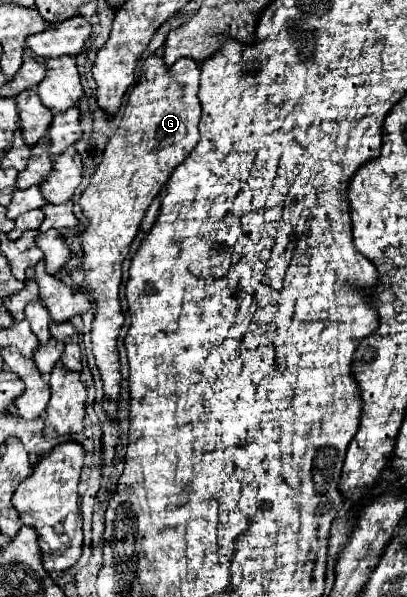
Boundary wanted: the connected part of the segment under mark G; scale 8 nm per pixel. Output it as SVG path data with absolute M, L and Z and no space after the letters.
M150 54L142 62L140 80L130 92L124 118L106 144L102 162L80 196L82 214L90 220L90 226L80 236L84 250L82 264L78 270L70 272L70 276L76 286L82 286L90 294L96 306L92 322L92 352L104 382L104 410L110 418L116 416L116 400L122 380L116 352L116 338L124 324L124 314L118 300L122 260L128 254L130 242L134 240L152 198L160 194L166 178L180 162L188 158L198 142L198 78L200 62L180 58L168 66L164 58Z

